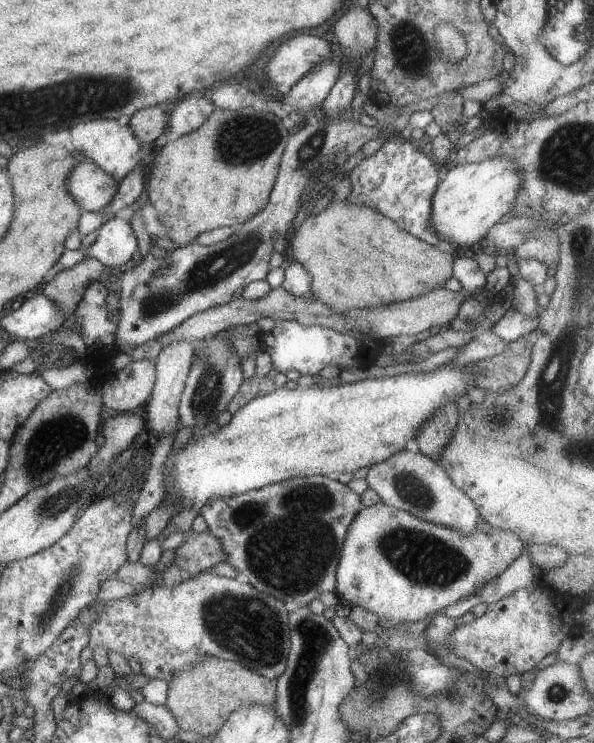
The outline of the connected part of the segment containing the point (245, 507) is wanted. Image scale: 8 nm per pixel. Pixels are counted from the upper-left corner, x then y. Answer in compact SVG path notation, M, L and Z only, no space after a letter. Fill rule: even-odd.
M310 475L214 499L199 510L199 515L204 518L207 530L221 540L227 562L241 572L243 581L282 602L295 600L307 606L322 592L335 592L335 570L342 545L351 522L362 508L360 495L340 483L336 476Z

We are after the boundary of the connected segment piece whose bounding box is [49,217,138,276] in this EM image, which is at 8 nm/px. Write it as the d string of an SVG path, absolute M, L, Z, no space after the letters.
M115 217L98 229L96 241L90 247L82 246L77 251L66 248L49 272L54 276L60 271L71 269L86 257L94 257L114 270L130 261L136 250L137 238L132 225L120 217Z

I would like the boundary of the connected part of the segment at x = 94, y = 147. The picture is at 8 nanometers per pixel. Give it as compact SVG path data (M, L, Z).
M98 119L80 123L74 125L69 132L75 150L79 150L86 158L93 160L98 167L109 172L118 182L128 176L129 172L141 162L138 158L141 143L137 136L128 125L121 126L116 119Z

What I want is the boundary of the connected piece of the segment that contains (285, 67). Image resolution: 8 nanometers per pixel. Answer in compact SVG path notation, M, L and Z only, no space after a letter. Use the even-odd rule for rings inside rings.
M300 33L288 37L287 42L281 42L274 50L274 56L266 64L266 74L284 91L294 86L316 65L328 61L333 52L326 39Z

